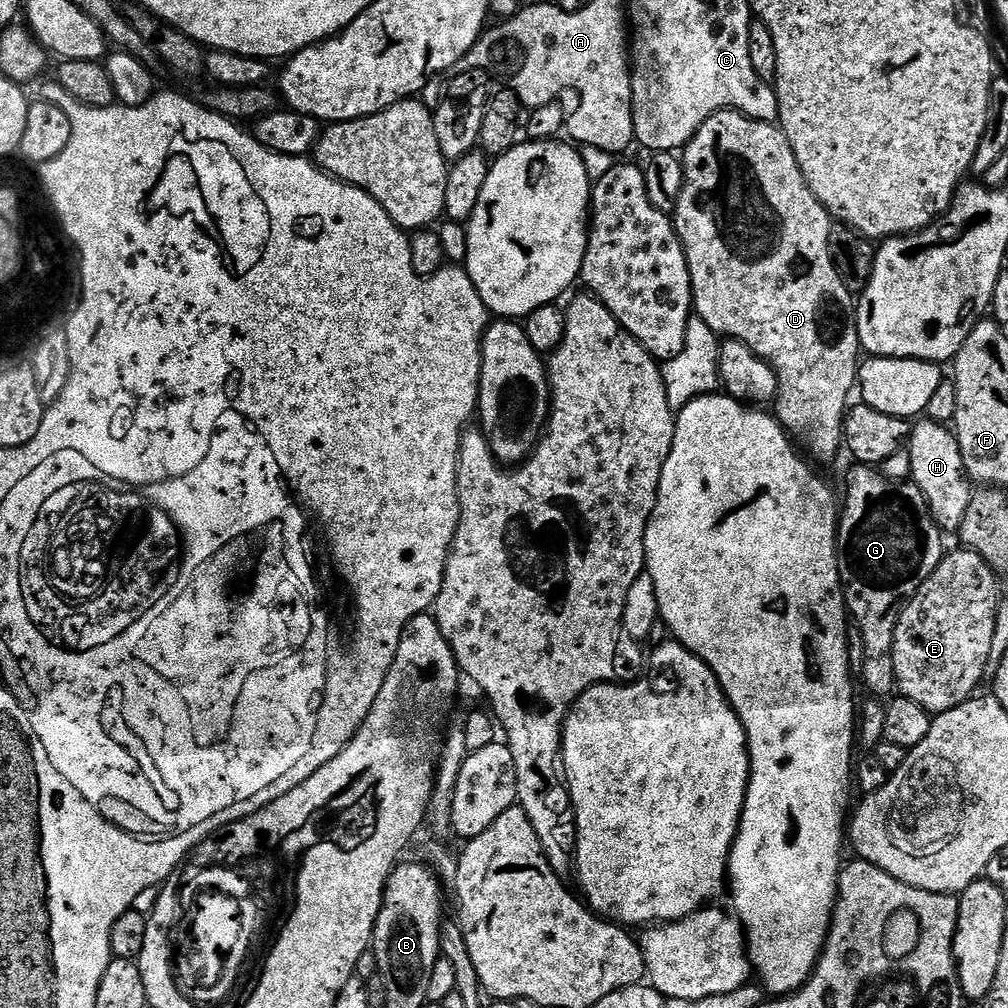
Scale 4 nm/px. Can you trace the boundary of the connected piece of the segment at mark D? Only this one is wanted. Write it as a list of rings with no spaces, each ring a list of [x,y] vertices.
[[[731,110],[716,112],[700,127],[698,134],[694,134],[692,141],[682,149],[682,159],[684,185],[682,186],[682,198],[678,198],[678,206],[674,213],[674,223],[676,232],[680,235],[690,270],[695,315],[700,316],[702,322],[706,322],[706,326],[710,326],[710,330],[714,330],[717,336],[737,340],[750,346],[750,350],[754,350],[754,354],[758,354],[758,358],[762,358],[776,371],[780,387],[774,401],[776,420],[803,451],[805,448],[814,459],[828,464],[839,452],[842,452],[844,414],[848,411],[850,401],[853,399],[851,396],[854,396],[854,389],[858,384],[858,365],[862,360],[862,349],[856,329],[854,296],[842,282],[842,278],[838,278],[838,270],[833,266],[830,258],[833,217],[829,216],[820,199],[810,190],[810,186],[798,166],[798,158],[794,158],[794,150],[790,150],[790,142],[786,138],[783,128],[775,123],[767,120],[751,120],[749,116]]]

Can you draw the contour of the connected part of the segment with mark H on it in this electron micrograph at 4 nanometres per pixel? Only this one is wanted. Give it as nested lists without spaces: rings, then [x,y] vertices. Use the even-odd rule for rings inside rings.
[[[927,418],[917,419],[912,424],[912,435],[908,437],[906,451],[910,454],[911,483],[922,490],[934,522],[945,534],[959,533],[962,518],[966,518],[966,510],[972,501],[974,488],[968,471],[964,468],[962,450],[956,441],[955,431],[946,424]]]

